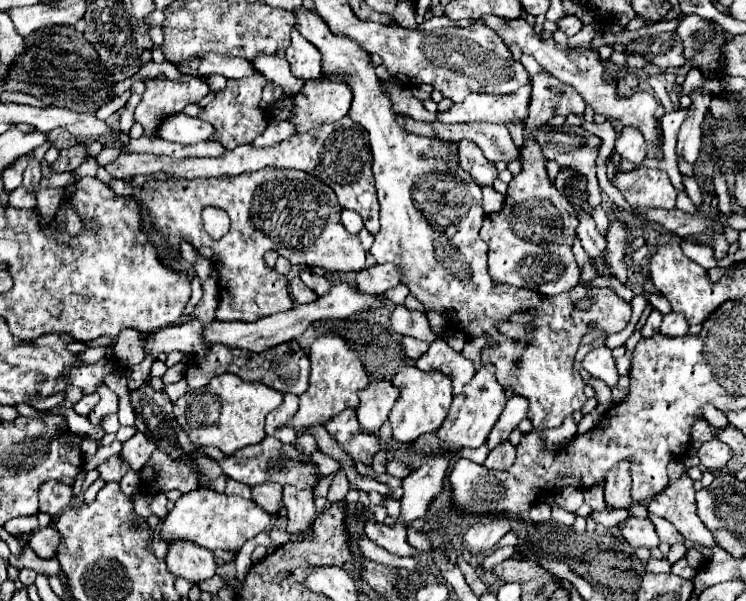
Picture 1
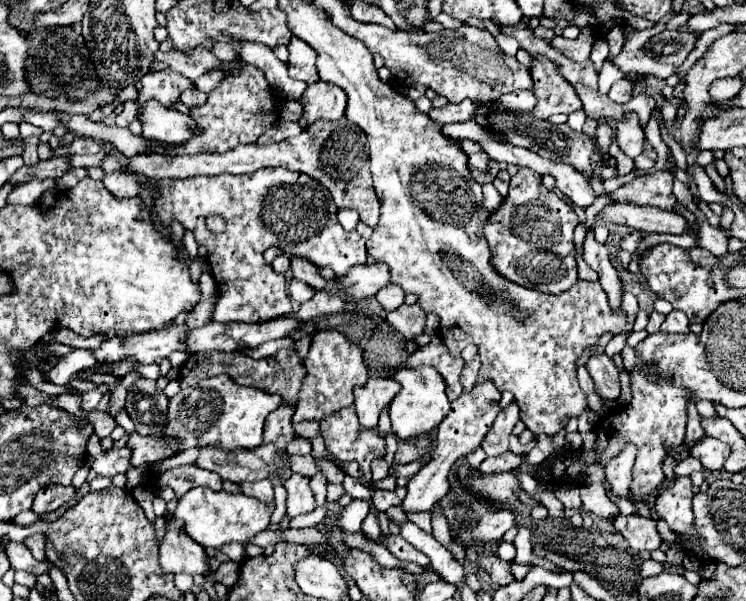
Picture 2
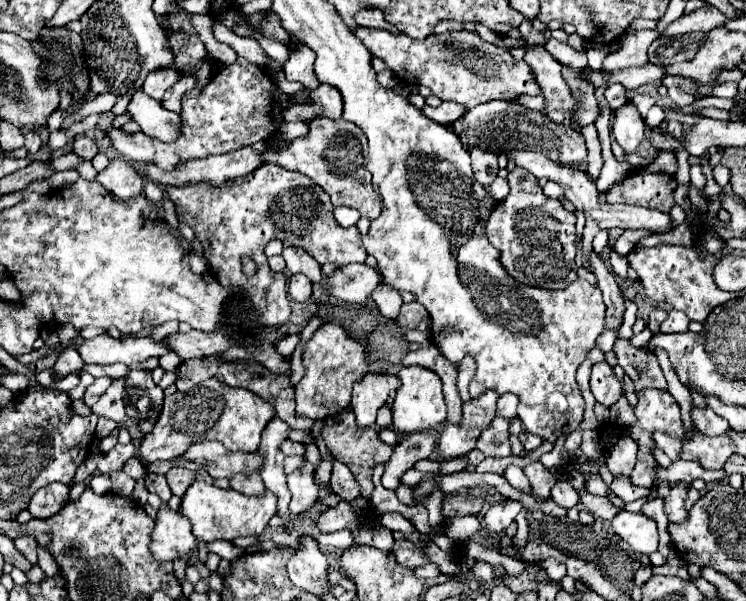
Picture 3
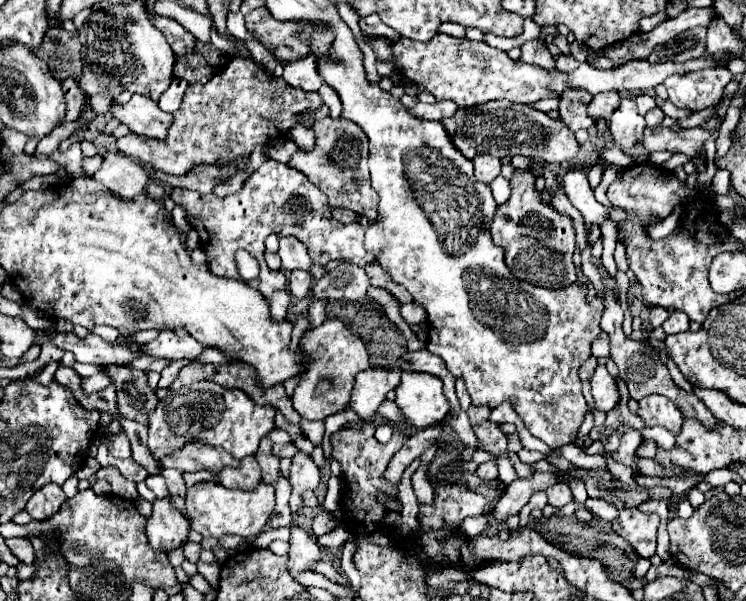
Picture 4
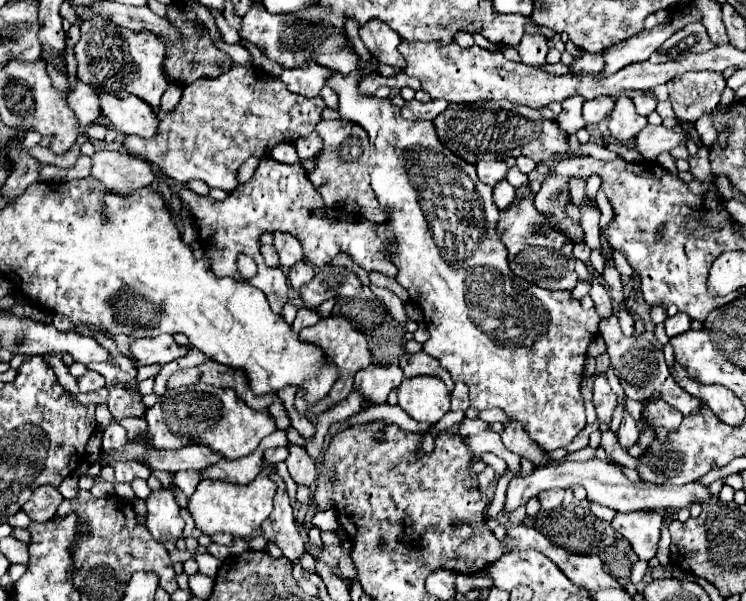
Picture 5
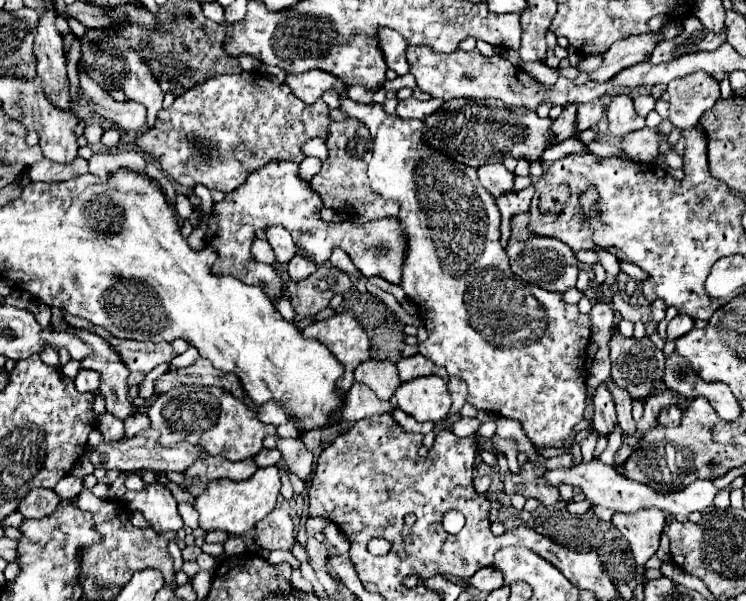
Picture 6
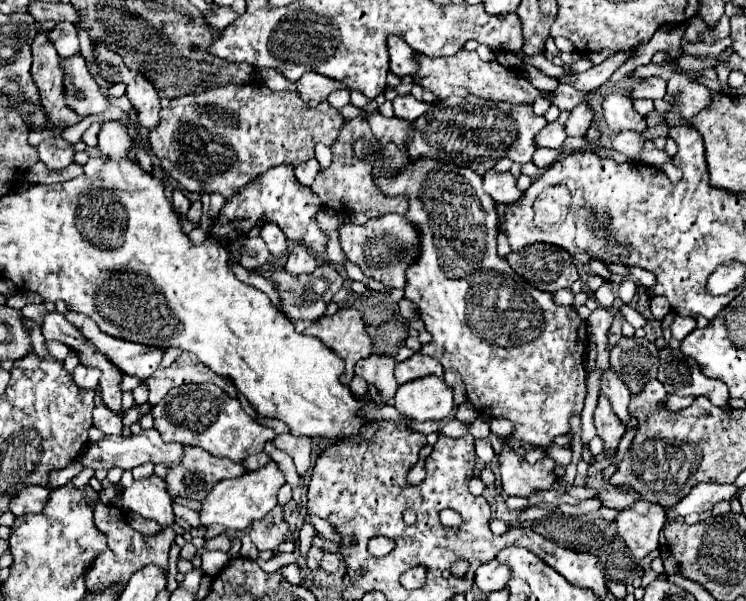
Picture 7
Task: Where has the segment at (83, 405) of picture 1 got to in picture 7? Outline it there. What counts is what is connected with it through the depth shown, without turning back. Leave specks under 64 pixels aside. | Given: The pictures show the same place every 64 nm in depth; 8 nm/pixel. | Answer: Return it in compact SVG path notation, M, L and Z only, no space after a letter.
M78 364L78 368L76 368L76 370L74 370L74 374L72 374L72 380L76 382L76 386L78 386L78 388L96 390L98 380L100 380L100 370Z

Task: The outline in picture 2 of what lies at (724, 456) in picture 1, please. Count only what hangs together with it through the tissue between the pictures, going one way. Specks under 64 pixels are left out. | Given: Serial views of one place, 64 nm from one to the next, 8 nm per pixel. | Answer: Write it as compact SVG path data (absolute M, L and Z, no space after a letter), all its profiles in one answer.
M702 438L696 442L696 446L690 450L690 454L694 458L698 458L704 468L722 470L726 458L730 456L730 446L722 444L716 438Z

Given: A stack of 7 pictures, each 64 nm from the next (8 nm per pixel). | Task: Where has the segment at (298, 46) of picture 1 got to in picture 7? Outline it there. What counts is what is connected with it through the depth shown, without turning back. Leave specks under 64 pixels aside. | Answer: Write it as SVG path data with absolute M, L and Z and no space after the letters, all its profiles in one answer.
M306 72L298 82L296 82L296 92L308 106L316 106L328 98L330 92L346 88L346 84L340 84L338 80L320 76L316 72Z

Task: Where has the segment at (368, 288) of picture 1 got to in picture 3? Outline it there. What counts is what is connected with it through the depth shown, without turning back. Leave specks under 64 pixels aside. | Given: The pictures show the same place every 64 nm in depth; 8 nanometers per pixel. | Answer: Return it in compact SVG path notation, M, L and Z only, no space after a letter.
M348 264L326 280L326 288L340 300L364 302L380 286L380 272L368 264Z

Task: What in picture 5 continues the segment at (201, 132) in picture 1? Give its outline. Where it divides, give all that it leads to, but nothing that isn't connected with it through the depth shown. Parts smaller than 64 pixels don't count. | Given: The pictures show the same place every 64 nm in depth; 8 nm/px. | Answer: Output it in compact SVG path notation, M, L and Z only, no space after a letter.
M100 94L100 110L112 122L112 128L124 134L136 134L142 138L156 136L156 128L160 124L158 112L148 108L144 100L136 96L118 98L112 94Z

